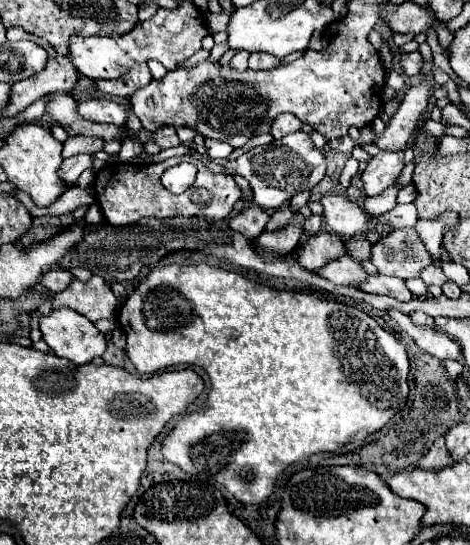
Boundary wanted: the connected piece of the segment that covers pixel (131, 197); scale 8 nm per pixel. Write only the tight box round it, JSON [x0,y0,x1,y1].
[93,158,241,226]

